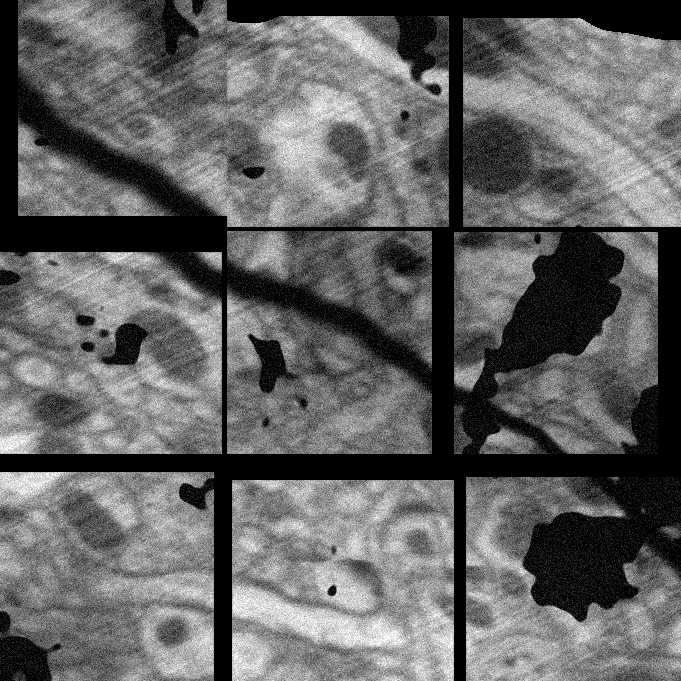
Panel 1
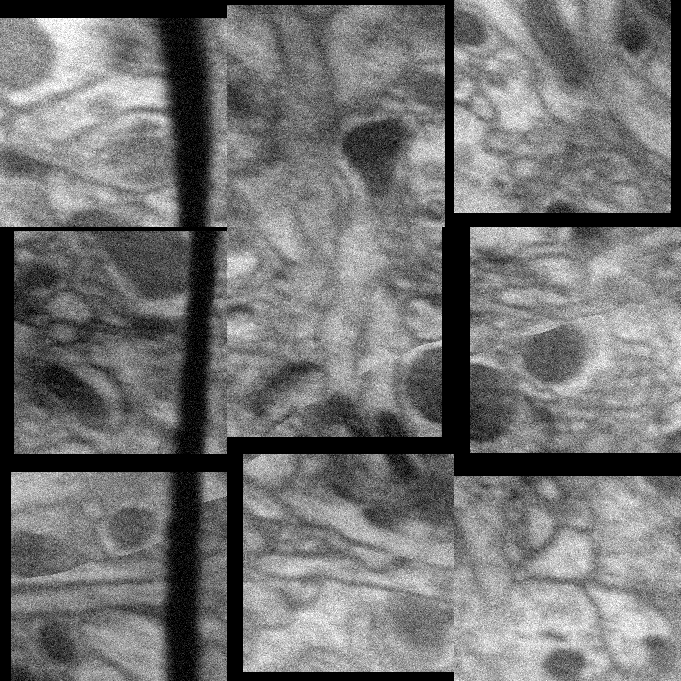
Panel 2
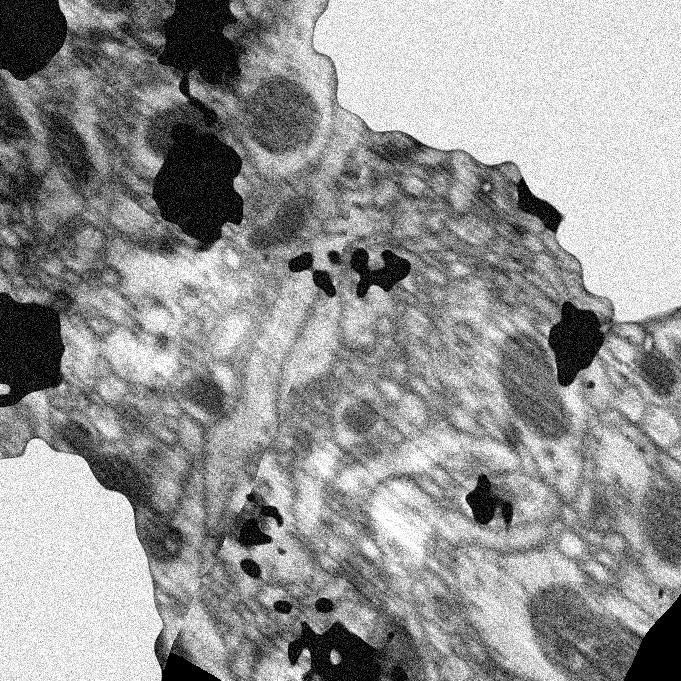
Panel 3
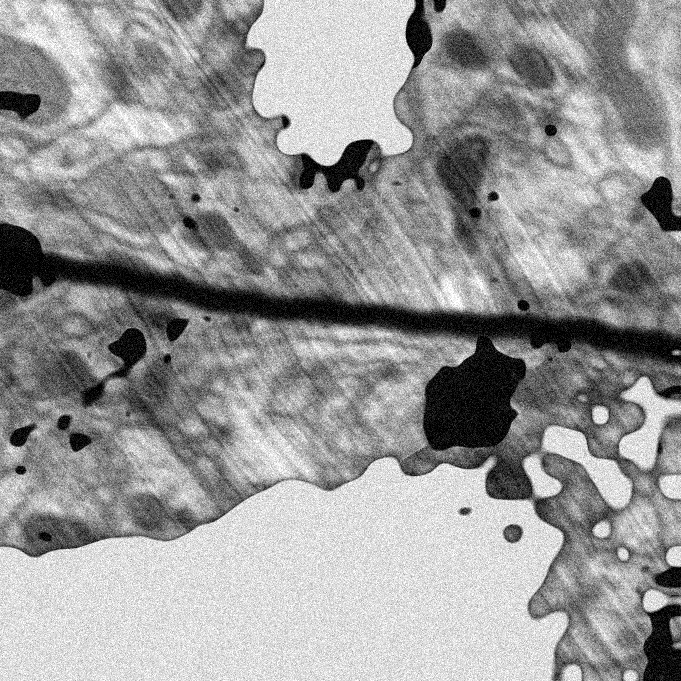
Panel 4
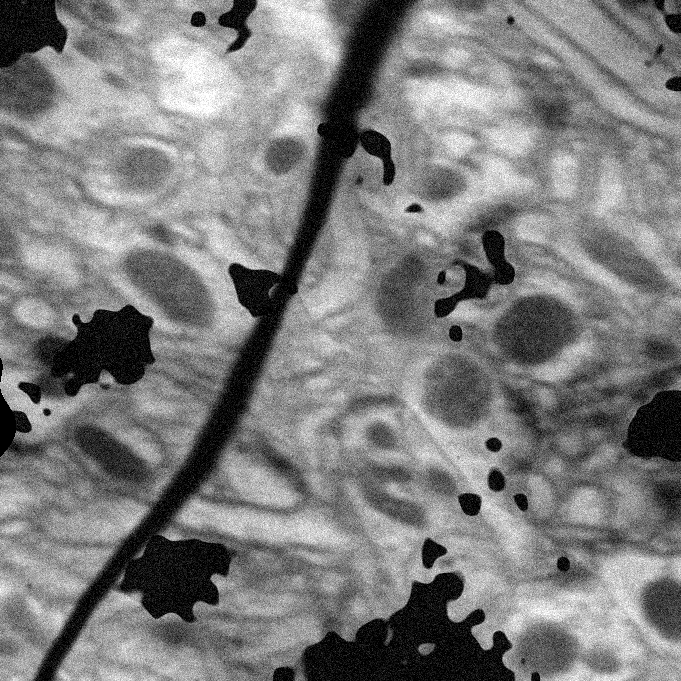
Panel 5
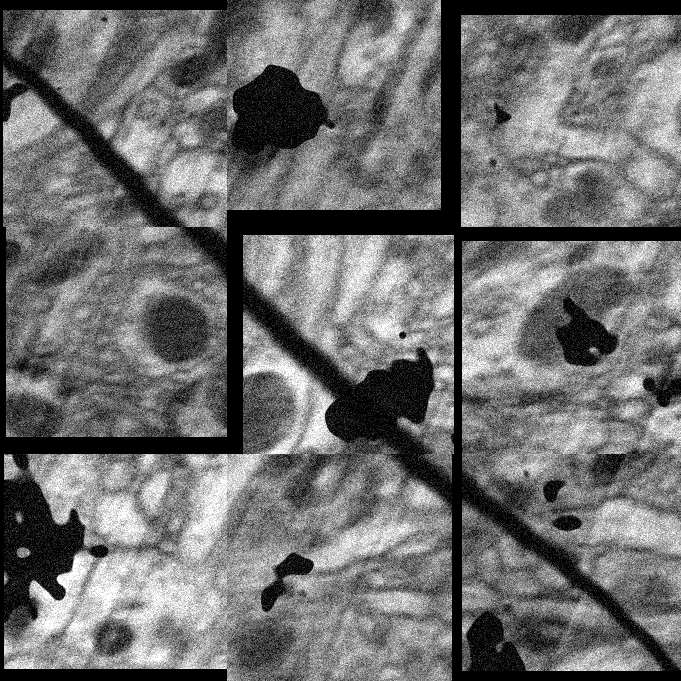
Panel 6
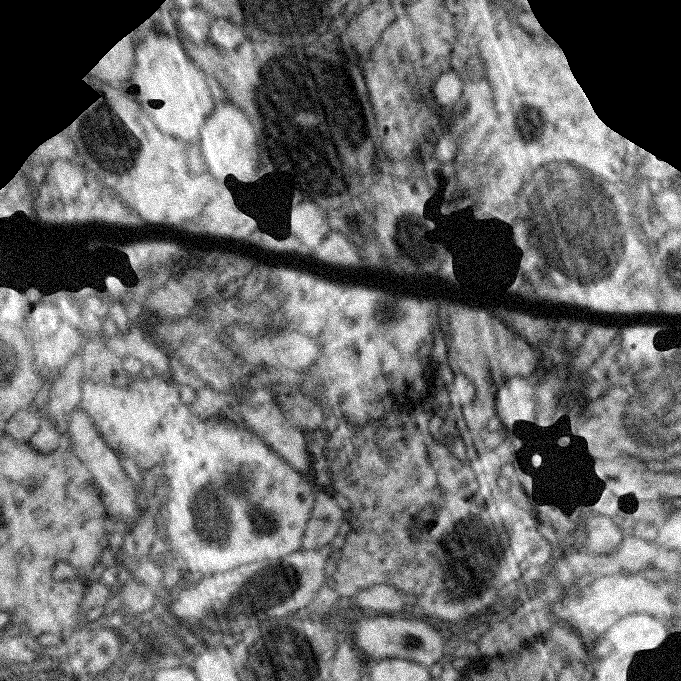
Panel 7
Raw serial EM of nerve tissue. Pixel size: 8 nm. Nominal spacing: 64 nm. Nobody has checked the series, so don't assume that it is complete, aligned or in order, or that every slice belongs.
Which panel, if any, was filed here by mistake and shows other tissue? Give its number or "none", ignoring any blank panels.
7

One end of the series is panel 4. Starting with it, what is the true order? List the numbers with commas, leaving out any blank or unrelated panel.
4, 2, 6, 3, 5, 1

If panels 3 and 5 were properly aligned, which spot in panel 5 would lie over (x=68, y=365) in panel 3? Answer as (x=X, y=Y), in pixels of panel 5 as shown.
(x=511, y=63)

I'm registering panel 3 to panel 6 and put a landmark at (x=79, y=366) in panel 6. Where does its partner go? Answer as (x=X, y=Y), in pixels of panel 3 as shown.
(x=127, y=58)

